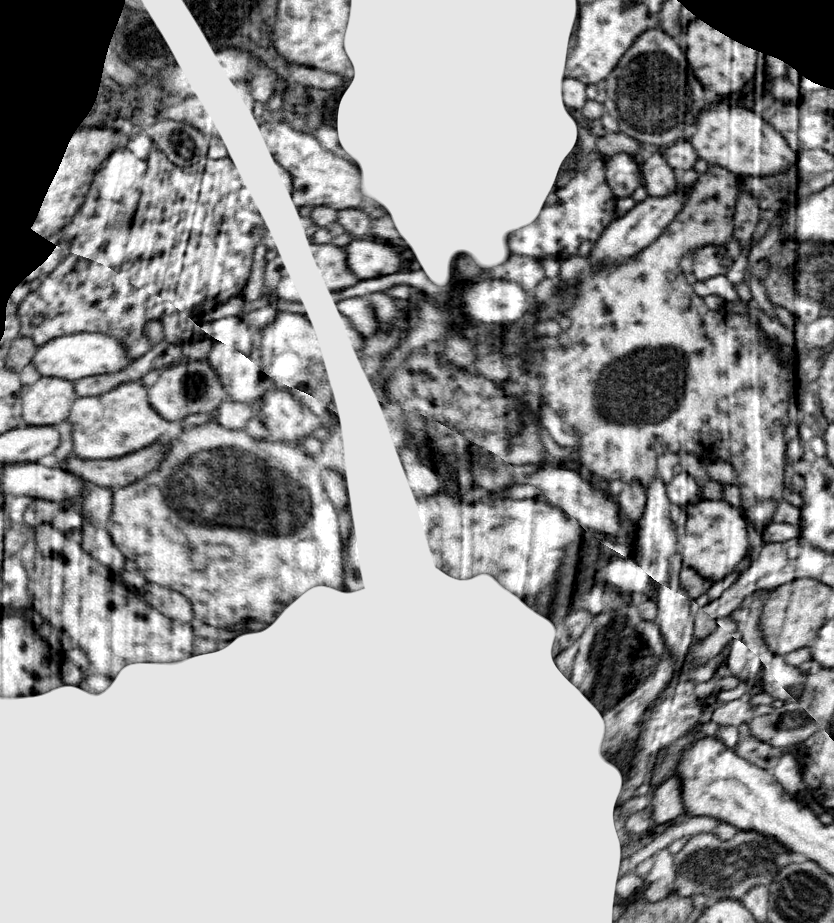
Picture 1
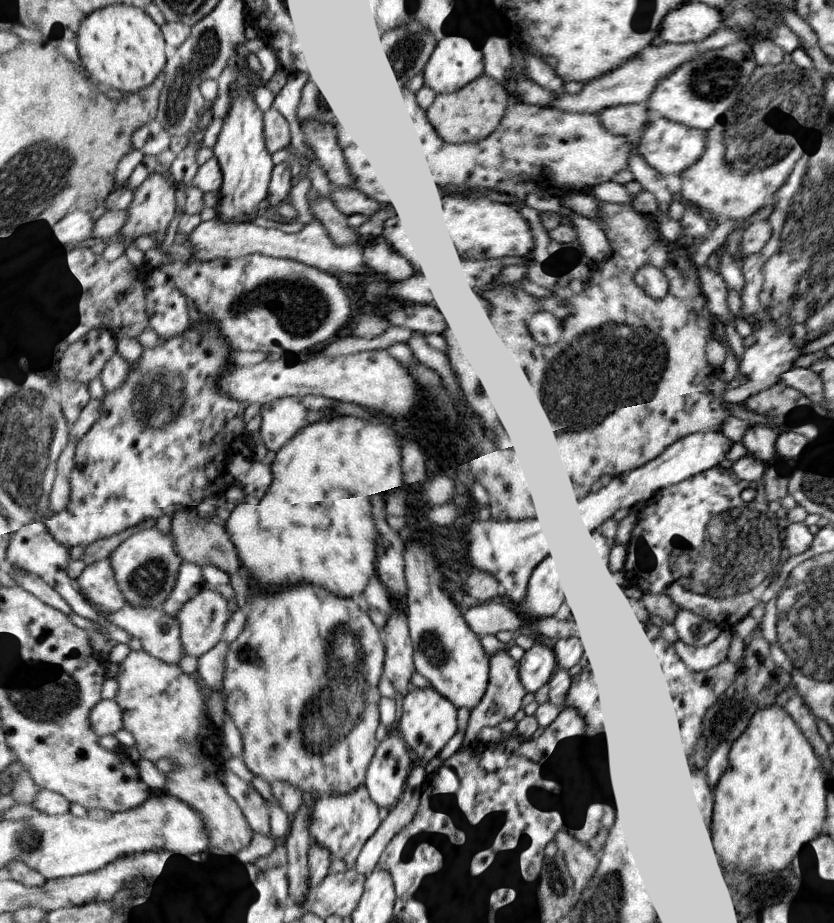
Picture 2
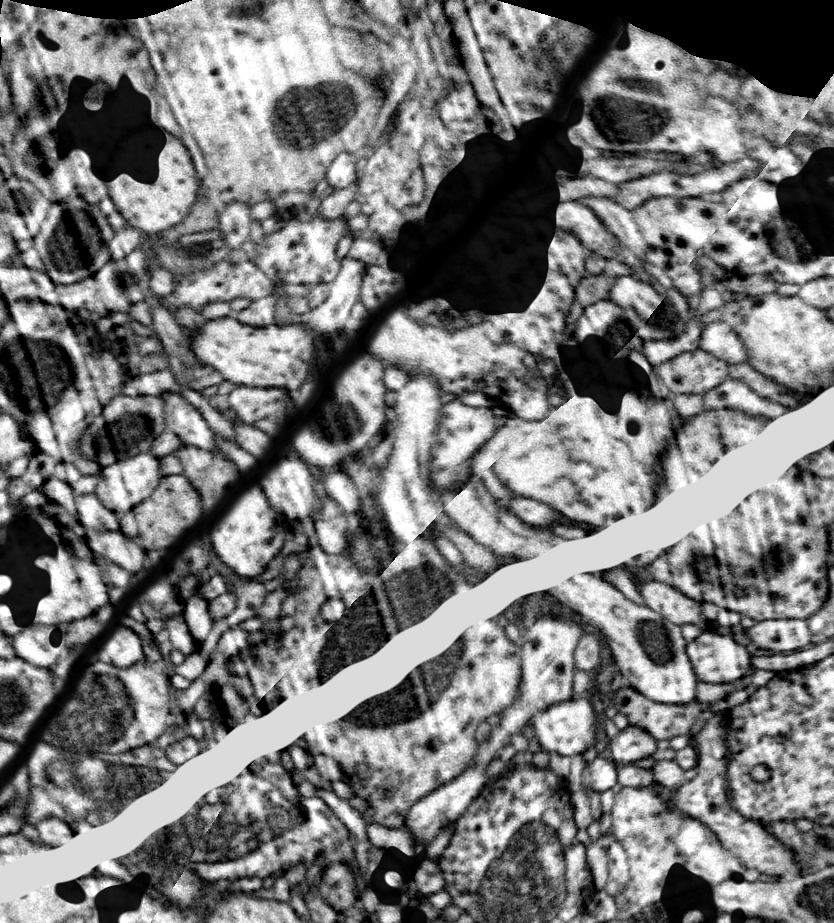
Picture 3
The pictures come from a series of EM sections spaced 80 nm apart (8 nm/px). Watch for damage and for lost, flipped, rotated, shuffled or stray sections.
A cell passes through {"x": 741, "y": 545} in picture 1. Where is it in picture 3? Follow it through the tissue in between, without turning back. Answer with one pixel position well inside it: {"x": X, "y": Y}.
{"x": 246, "y": 530}

